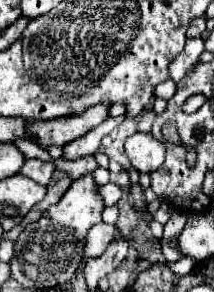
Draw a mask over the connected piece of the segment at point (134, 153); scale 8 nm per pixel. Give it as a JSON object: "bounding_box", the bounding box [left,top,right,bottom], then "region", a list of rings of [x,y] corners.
{"bounding_box":[124,132,166,172],"region":[[[136,132],[124,142],[124,148],[132,166],[140,172],[154,172],[158,170],[158,166],[164,164],[166,148],[152,134]]]}

